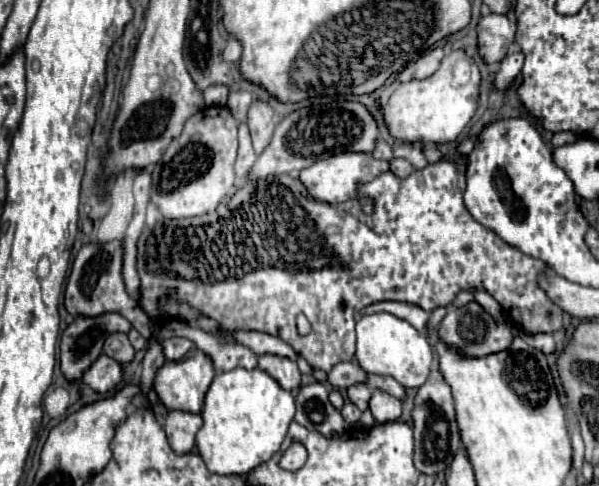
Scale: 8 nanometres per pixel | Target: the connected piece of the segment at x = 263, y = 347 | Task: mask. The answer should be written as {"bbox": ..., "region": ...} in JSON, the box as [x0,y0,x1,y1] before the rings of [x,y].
{"bbox":[233,332,299,360],"region":[[[235,332],[233,334],[235,342],[251,348],[257,356],[265,356],[265,354],[275,354],[275,356],[283,356],[289,360],[297,360],[299,354],[287,346],[281,338],[275,338],[271,334],[263,334],[263,332]]]}

